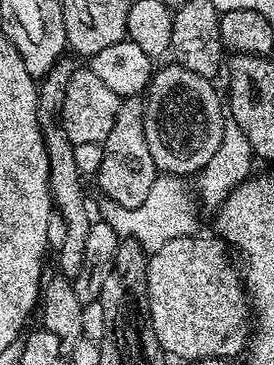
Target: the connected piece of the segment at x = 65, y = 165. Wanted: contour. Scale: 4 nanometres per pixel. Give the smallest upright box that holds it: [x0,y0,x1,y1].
[37,58,91,278]

